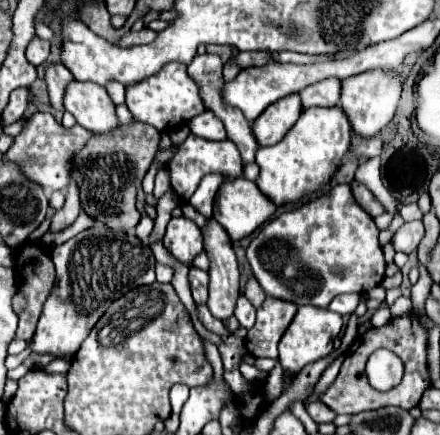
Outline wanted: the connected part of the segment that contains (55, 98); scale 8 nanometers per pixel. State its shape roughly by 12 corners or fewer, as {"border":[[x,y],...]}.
{"border":[[64,64],[46,66],[50,104],[64,110],[64,88],[74,76]]}

